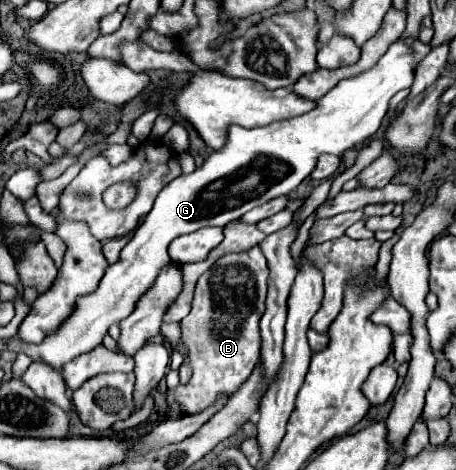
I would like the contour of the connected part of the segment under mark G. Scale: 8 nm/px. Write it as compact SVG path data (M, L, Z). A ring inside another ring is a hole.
M400 38L390 44L388 52L376 66L358 76L340 80L324 98L318 100L316 110L260 128L230 126L228 142L222 150L208 156L192 174L182 174L162 188L154 208L136 228L128 246L124 246L120 260L106 268L96 292L80 296L68 320L64 320L40 344L22 344L22 352L30 356L32 362L44 362L54 370L62 370L62 364L84 352L92 352L102 344L102 338L112 324L122 322L134 312L136 302L144 292L148 292L148 288L152 288L160 268L170 264L166 252L174 238L196 232L204 226L224 228L230 220L238 220L248 210L296 190L314 170L320 154L342 156L348 148L370 138L378 132L390 98L402 88L412 86L416 66L430 54L430 50L430 42L424 44L414 40L408 46Z

